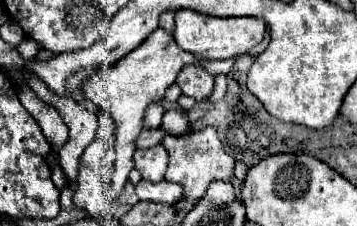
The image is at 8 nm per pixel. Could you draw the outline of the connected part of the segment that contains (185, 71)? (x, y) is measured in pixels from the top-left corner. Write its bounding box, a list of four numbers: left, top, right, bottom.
[176,63,214,101]

